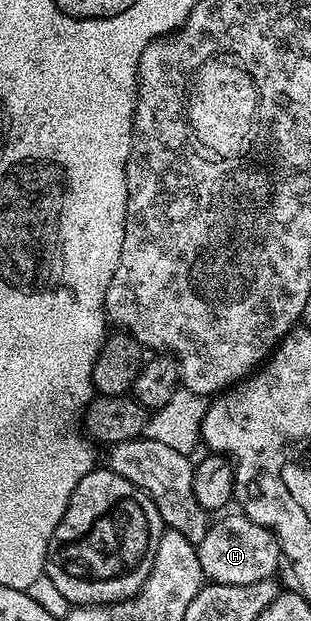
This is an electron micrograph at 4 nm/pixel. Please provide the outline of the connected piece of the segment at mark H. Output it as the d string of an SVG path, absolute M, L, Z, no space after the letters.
M244 514L225 515L209 524L204 539L196 545L203 576L211 583L224 585L252 585L271 578L278 562L281 564L284 559L278 538L267 527L256 525L256 521Z

